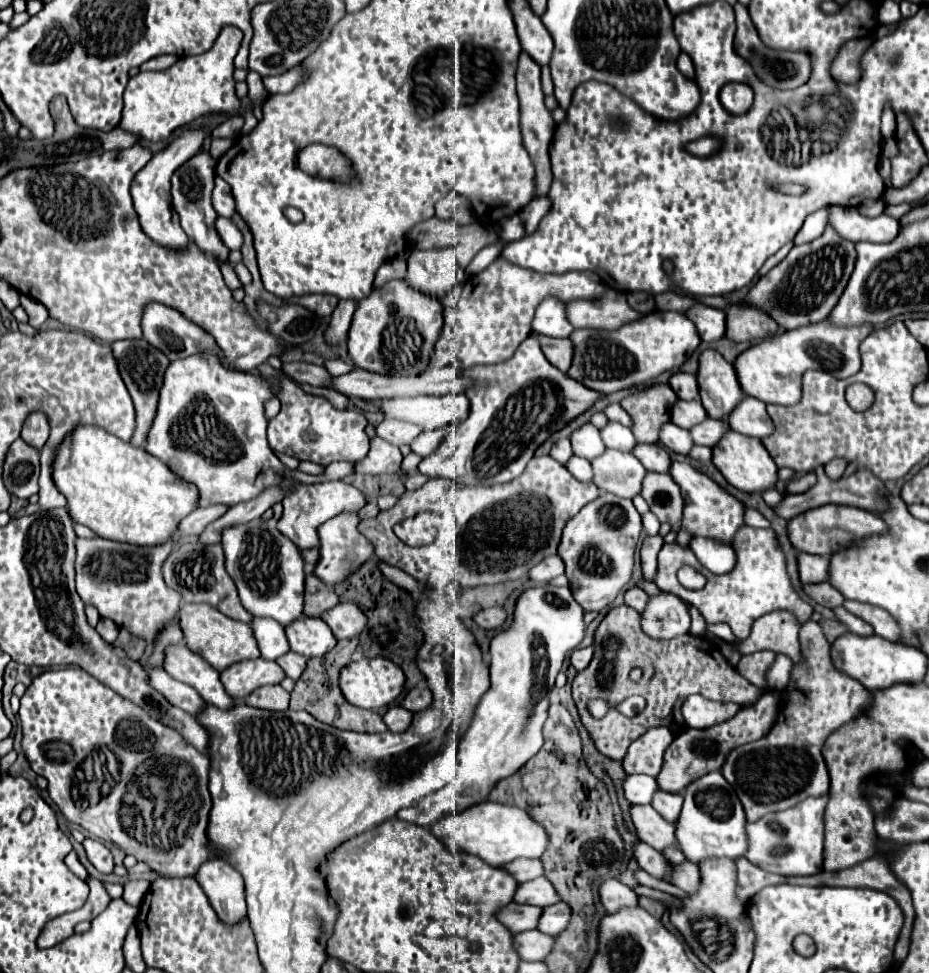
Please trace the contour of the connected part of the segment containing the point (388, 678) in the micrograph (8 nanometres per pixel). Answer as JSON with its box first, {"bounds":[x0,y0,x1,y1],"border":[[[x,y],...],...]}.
{"bounds":[340,658,406,710],"border":[[[362,658],[358,662],[350,662],[348,666],[344,666],[340,674],[342,696],[354,706],[370,708],[370,710],[382,710],[388,704],[392,704],[402,694],[404,682],[406,682],[404,672],[386,658]]]}

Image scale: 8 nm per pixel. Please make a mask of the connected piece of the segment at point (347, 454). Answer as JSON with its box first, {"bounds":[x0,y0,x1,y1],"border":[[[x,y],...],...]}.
{"bounds":[248,370,368,466],"border":[[[248,370],[248,374],[256,374],[258,378],[270,380],[270,384],[278,390],[280,412],[268,420],[268,444],[274,454],[288,454],[298,460],[308,460],[314,464],[328,466],[336,460],[358,462],[368,454],[368,436],[364,432],[368,420],[356,408],[338,410],[324,396],[314,396],[304,392],[290,376],[264,376],[260,370]]]}

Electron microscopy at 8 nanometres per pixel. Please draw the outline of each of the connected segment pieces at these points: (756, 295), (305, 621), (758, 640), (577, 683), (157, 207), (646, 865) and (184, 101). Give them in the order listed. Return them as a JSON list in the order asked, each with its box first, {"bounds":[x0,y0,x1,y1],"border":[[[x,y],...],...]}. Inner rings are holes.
[{"bounds":[744,226,856,330],"border":[[[830,226],[824,230],[824,234],[820,238],[816,238],[810,244],[802,244],[802,246],[794,246],[790,250],[790,254],[778,264],[774,266],[774,270],[770,270],[770,274],[766,274],[766,278],[760,278],[752,290],[748,292],[748,296],[744,298],[746,304],[752,304],[756,308],[762,308],[768,316],[772,316],[784,330],[794,330],[800,326],[808,326],[814,322],[820,322],[824,318],[830,316],[832,308],[836,306],[838,298],[842,296],[850,274],[854,270],[854,260],[856,260],[856,250],[854,244],[840,238]]]},{"bounds":[286,614,336,658],"border":[[[304,614],[286,626],[286,638],[290,642],[290,650],[304,658],[322,656],[336,644],[332,630],[322,622],[322,618],[310,618]]]},{"bounds":[736,610,800,662],"border":[[[778,610],[764,614],[752,624],[750,636],[736,644],[742,654],[752,654],[758,650],[772,650],[790,656],[800,662],[800,642],[798,642],[800,622],[790,610]]]},{"bounds":[572,604,758,760],"border":[[[626,604],[610,608],[596,628],[594,658],[590,666],[578,672],[572,682],[572,698],[576,702],[580,722],[588,730],[596,750],[612,760],[622,760],[630,742],[650,726],[666,726],[674,734],[682,732],[684,720],[680,708],[690,694],[702,694],[710,700],[734,702],[740,706],[755,703],[758,688],[732,668],[740,662],[742,654],[738,654],[730,644],[722,644],[722,654],[716,644],[694,634],[682,634],[672,640],[652,640],[640,630],[640,614],[634,608]],[[652,662],[656,662],[656,666]],[[632,694],[640,694],[646,700],[644,712],[638,712],[634,718],[626,718],[618,710],[610,710],[602,720],[594,720],[588,714],[586,704],[592,698],[604,698],[610,700],[610,704],[618,704]]]},{"bounds":[130,126,212,248],"border":[[[194,126],[184,128],[162,152],[152,156],[152,160],[142,168],[142,172],[138,172],[134,176],[134,184],[130,186],[130,194],[132,194],[132,200],[134,200],[134,208],[140,216],[142,230],[154,242],[158,242],[166,248],[186,248],[186,244],[188,244],[186,232],[182,230],[182,226],[178,222],[178,214],[172,208],[170,176],[174,174],[174,170],[178,166],[182,166],[190,156],[194,156],[202,148],[202,144],[208,136],[212,136],[212,130],[208,130],[208,128],[194,128]]]},{"bounds":[634,842,668,880],"border":[[[644,842],[634,844],[634,860],[638,862],[638,866],[642,870],[646,870],[648,874],[652,874],[658,880],[662,880],[664,874],[668,874],[666,858],[658,850],[654,850],[652,846],[646,846]]]},{"bounds":[120,26,242,142],"border":[[[226,26],[216,38],[214,46],[200,54],[178,58],[178,62],[162,72],[140,72],[130,78],[124,92],[124,112],[120,126],[140,138],[160,142],[166,140],[176,128],[182,128],[208,112],[238,114],[240,100],[234,94],[234,56],[240,48],[242,32]]]}]

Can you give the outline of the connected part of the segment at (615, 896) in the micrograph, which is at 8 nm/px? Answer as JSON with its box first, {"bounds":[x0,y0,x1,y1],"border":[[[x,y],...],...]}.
{"bounds":[598,878,638,912],"border":[[[608,878],[606,882],[600,884],[598,888],[600,894],[600,904],[606,908],[606,912],[616,912],[620,906],[636,906],[638,896],[632,892],[632,888],[624,886],[616,878]]]}

